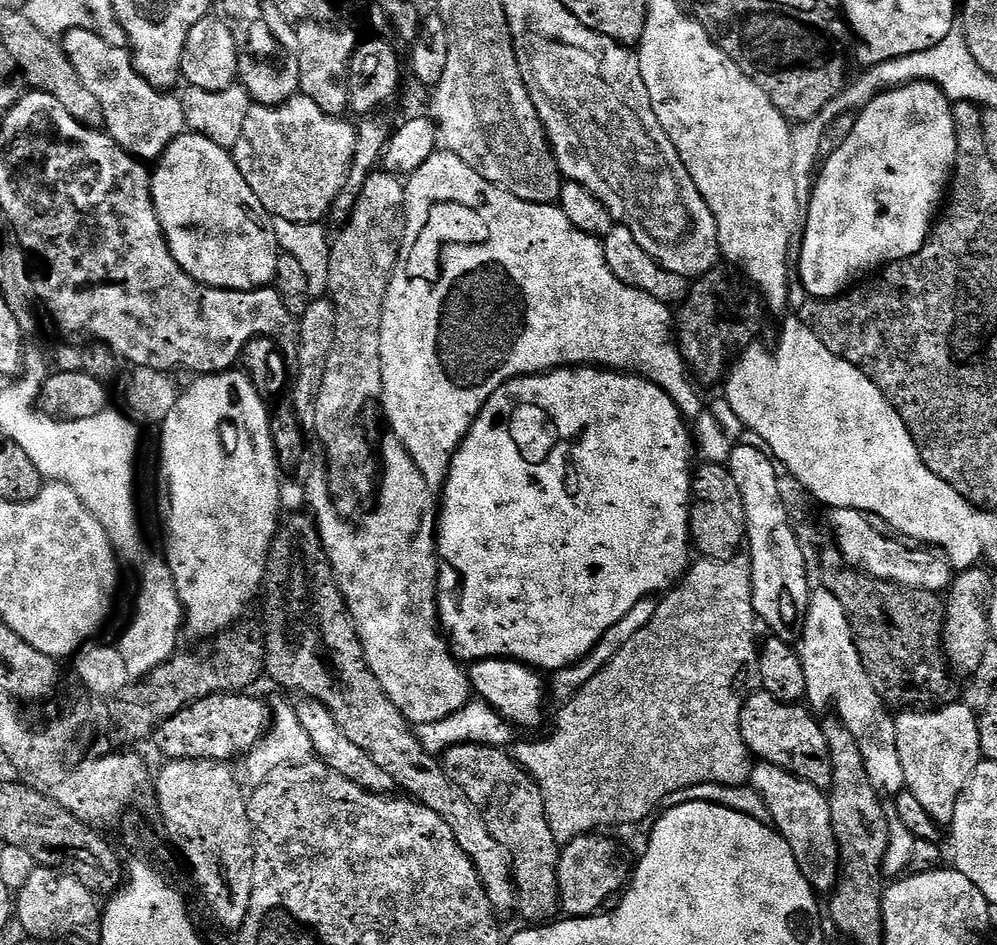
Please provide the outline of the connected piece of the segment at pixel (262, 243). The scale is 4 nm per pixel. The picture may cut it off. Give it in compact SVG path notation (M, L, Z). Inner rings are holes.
M185 134L177 138L158 161L160 169L151 173L152 177L152 201L158 214L158 222L164 231L164 237L168 243L170 254L178 262L178 266L186 274L190 274L200 284L206 284L209 288L222 288L229 292L252 292L256 288L269 287L277 279L278 273L282 268L282 249L277 240L276 231L273 228L273 221L270 213L260 199L254 194L254 190L248 185L247 175L232 161L233 153L215 143L210 137Z

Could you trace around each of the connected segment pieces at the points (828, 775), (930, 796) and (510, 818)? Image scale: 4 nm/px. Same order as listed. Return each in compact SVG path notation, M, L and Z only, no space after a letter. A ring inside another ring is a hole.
M769 694L762 696L747 697L740 713L740 729L742 738L746 742L748 751L753 757L759 758L765 764L773 764L787 772L793 772L798 778L810 782L815 788L821 790L831 789L832 780L832 751L828 745L828 733L820 724L807 712L803 706L797 706L795 703L784 703L776 700Z
M948 704L945 708L941 706L933 707L933 712L920 712L924 710L904 710L901 715L897 715L897 750L901 758L901 764L905 771L905 780L907 791L922 802L922 808L931 816L936 813L936 772L944 770L938 766L956 764L956 760L966 760L968 752L958 752L958 750L980 750L980 721L978 712L968 704Z
M460 744L442 756L444 773L470 798L484 815L490 834L498 838L514 861L518 891L518 912L528 922L543 926L561 915L560 854L561 841L548 820L548 806L539 784L507 756L507 751L485 744Z

